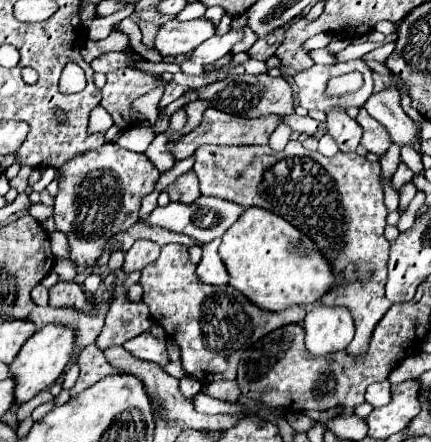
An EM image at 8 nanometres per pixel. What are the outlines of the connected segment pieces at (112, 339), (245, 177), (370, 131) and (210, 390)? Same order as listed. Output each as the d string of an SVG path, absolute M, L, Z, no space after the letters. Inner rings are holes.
M115 283L111 295L113 299L105 317L105 327L97 339L99 349L123 345L139 333L149 331L149 327L153 325L153 317L143 301L127 301L127 289L123 287L123 283Z
M299 141L287 143L287 147L277 153L269 145L219 146L203 145L195 151L193 171L199 177L201 195L219 197L235 201L243 207L263 207L287 219L307 237L311 237L321 253L331 259L335 271L345 269L349 263L359 263L361 271L371 277L361 285L337 287L327 293L323 305L345 305L351 309L355 321L355 337L347 347L347 353L353 357L365 355L369 349L369 339L375 325L383 319L391 303L385 299L385 281L387 281L387 259L389 259L389 241L383 237L387 207L383 203L383 187L379 183L379 161L369 163L357 153L337 153L325 157L317 151L307 151ZM277 161L285 161L289 175L281 189L271 189L263 185L265 173Z
M365 107L359 109L359 115L357 115L355 121L357 121L357 123L361 125L361 129L363 129L361 143L365 145L365 149L371 151L371 153L375 153L377 157L383 157L383 155L387 153L389 145L391 145L391 139L389 139L389 135L387 135L385 127L379 125L379 123L375 123L375 119L373 119L371 115L367 115Z
M213 381L207 387L207 395L223 399L223 401L229 401L229 403L235 403L239 399L241 391L237 387L237 381Z

